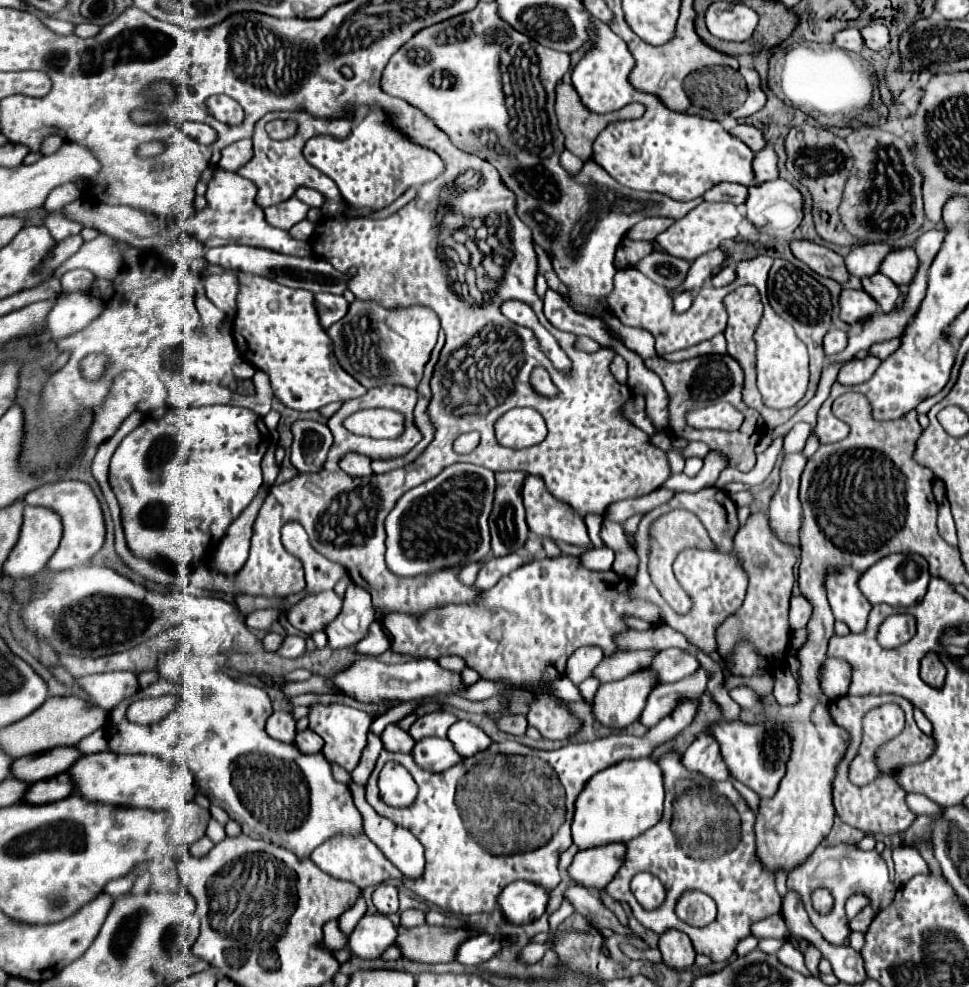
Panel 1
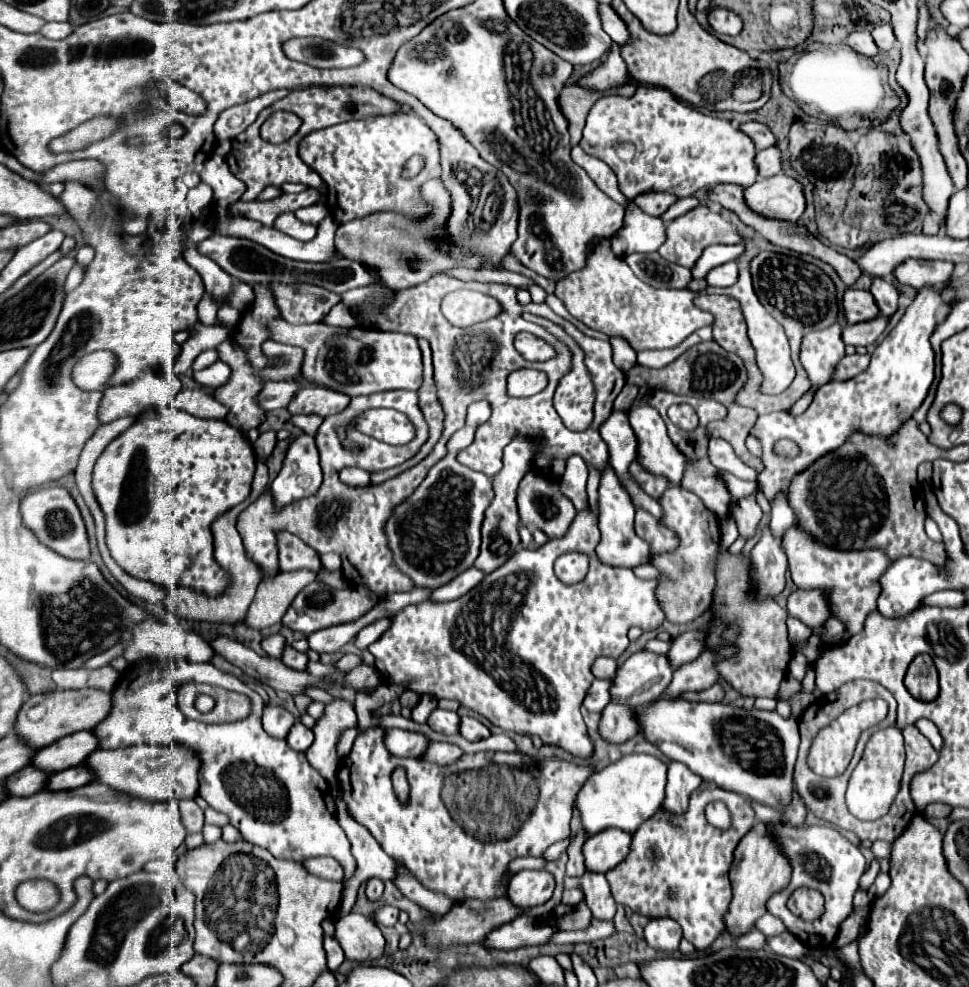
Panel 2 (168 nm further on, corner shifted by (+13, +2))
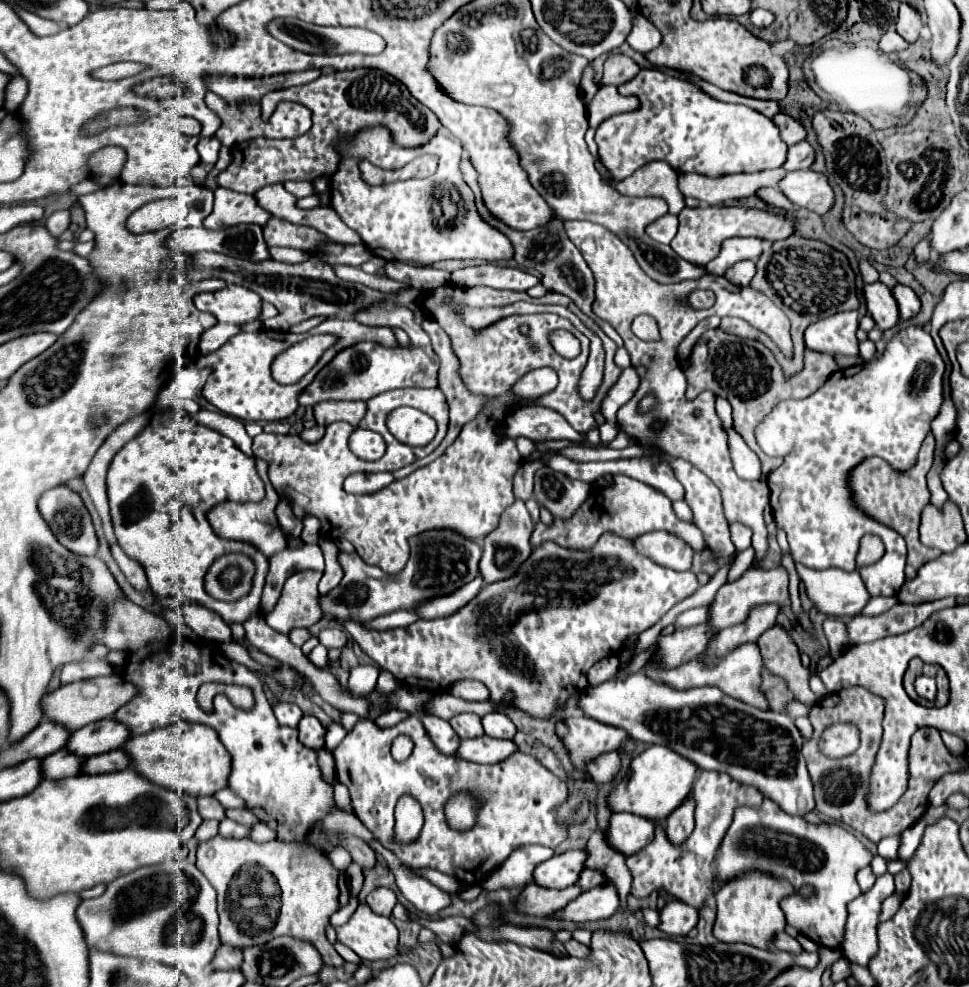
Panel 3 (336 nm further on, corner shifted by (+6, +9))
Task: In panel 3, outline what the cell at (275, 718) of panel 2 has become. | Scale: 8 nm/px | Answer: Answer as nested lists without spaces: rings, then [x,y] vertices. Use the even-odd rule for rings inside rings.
[[[278,702],[274,706],[274,714],[278,722],[284,726],[296,726],[302,718],[302,710],[296,704],[288,704],[288,702]]]

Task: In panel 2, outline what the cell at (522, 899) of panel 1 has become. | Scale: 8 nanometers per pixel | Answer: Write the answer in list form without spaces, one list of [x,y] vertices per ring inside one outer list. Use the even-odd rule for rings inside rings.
[[[545,869],[519,871],[517,875],[511,877],[507,885],[507,899],[519,909],[529,909],[549,901],[553,889],[555,889],[555,879]]]

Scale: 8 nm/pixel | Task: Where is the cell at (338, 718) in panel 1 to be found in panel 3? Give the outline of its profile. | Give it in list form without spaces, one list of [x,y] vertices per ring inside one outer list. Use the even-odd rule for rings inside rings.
[[[356,666],[350,670],[350,680],[348,680],[348,690],[354,696],[366,696],[376,688],[380,668],[376,666]]]

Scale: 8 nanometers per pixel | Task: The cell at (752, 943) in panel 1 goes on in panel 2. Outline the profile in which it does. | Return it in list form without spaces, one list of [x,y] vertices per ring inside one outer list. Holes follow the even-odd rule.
[[[749,931],[741,937],[737,937],[737,947],[741,949],[761,949],[765,947],[765,935],[761,931]]]

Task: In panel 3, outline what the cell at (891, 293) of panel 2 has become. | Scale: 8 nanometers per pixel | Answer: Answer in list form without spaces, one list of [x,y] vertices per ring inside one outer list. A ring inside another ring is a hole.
[[[898,284],[892,292],[894,292],[894,298],[896,298],[898,308],[900,308],[900,318],[902,320],[912,320],[922,308],[922,304],[920,304],[918,296],[914,294],[914,290],[908,288],[908,286]]]

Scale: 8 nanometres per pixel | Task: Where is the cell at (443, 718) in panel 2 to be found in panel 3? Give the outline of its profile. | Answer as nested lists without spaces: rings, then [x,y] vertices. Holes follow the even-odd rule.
[[[458,714],[450,718],[450,726],[456,730],[460,738],[478,738],[484,736],[484,728],[480,724],[480,716],[476,714]]]

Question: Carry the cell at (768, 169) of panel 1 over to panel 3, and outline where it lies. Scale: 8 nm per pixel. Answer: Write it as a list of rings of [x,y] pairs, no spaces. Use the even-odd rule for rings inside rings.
[[[804,140],[804,142],[798,142],[798,144],[790,146],[788,160],[786,160],[784,168],[786,170],[808,170],[812,166],[814,158],[816,158],[814,148]]]

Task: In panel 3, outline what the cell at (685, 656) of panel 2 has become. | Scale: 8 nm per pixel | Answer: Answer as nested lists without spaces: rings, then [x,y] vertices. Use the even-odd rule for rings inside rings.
[[[778,566],[772,570],[750,568],[748,572],[744,572],[744,576],[740,580],[732,582],[732,584],[724,584],[716,594],[716,600],[712,602],[708,624],[716,630],[724,630],[728,626],[744,622],[750,616],[750,610],[758,608],[762,604],[778,604],[780,610],[795,622],[796,618],[791,610],[790,592],[788,592],[788,570],[784,566]]]

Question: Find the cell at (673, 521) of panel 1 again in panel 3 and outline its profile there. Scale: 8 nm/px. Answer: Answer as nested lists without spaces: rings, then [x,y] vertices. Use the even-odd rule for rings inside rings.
[[[772,626],[760,636],[758,646],[764,658],[764,668],[782,676],[800,702],[814,704],[816,696],[808,688],[810,674],[802,666],[798,646],[790,640],[790,636],[780,626]]]

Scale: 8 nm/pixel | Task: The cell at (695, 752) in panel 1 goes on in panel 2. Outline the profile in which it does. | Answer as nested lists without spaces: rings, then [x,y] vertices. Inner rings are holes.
[[[671,761],[669,763],[669,775],[667,775],[667,797],[663,807],[671,813],[683,813],[687,809],[687,799],[689,795],[703,783],[703,779],[699,775],[693,775],[693,771],[689,771],[689,767],[685,767],[683,763]]]

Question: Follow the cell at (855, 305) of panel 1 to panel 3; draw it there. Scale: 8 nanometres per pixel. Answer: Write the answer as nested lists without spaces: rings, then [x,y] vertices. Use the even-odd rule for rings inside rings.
[[[882,282],[866,284],[864,296],[866,296],[868,312],[872,314],[876,326],[880,330],[890,330],[900,322],[898,304],[896,304],[894,294],[892,294],[892,290],[888,286],[884,286]]]

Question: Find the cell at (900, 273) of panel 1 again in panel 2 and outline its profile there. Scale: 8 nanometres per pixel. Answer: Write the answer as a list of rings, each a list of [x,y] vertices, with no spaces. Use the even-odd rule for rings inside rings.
[[[907,259],[893,269],[893,279],[901,285],[911,285],[915,289],[923,285],[945,285],[953,277],[953,263],[947,261],[925,261]]]

